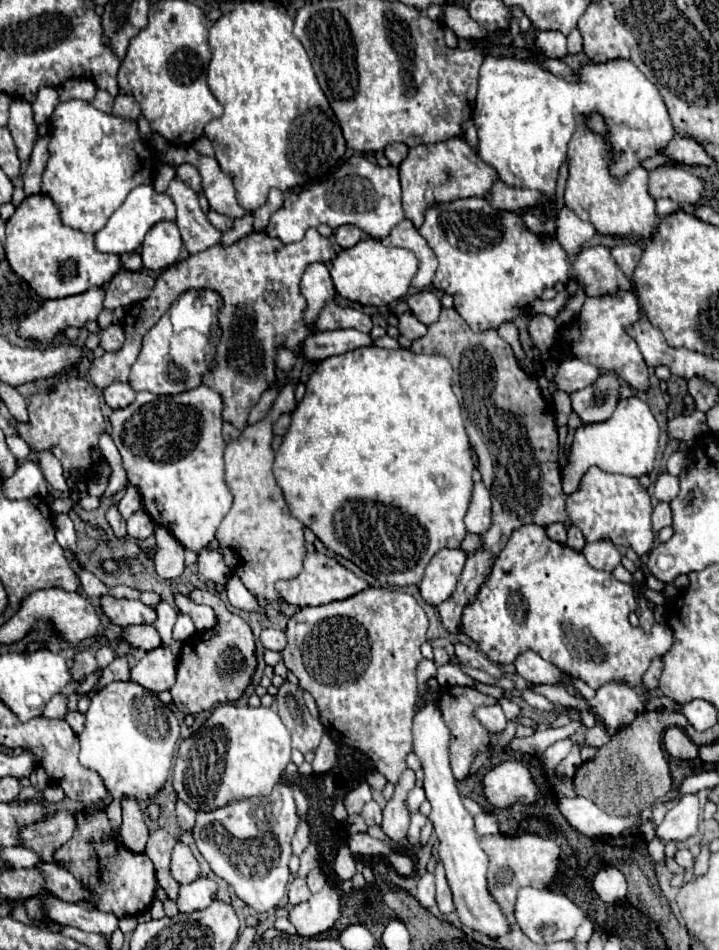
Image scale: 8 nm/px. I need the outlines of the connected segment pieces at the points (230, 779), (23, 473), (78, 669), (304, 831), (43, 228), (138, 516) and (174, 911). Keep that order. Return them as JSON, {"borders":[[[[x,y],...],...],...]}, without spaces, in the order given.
{"borders":[[[[221,704],[207,722],[179,744],[173,788],[195,812],[211,812],[229,802],[269,796],[291,762],[291,736],[273,708]]],[[[25,460],[11,478],[3,480],[3,488],[5,488],[5,496],[13,500],[47,496],[47,482],[35,460]]],[[[79,652],[79,654],[75,656],[73,668],[71,668],[71,672],[73,672],[73,680],[83,682],[91,672],[95,672],[95,668],[97,668],[97,660],[95,660],[95,656],[89,654],[89,652]]],[[[299,818],[299,826],[293,836],[293,854],[299,856],[307,846],[309,846],[309,824],[303,818]]],[[[47,194],[27,196],[7,220],[7,260],[43,300],[81,294],[91,286],[107,284],[121,268],[119,256],[101,254],[93,248],[93,234],[73,230],[59,218],[55,202]]],[[[137,510],[127,520],[127,534],[137,538],[137,540],[149,538],[153,534],[153,530],[155,530],[155,522],[151,520],[151,516],[145,510]]],[[[157,888],[157,894],[155,894],[161,902],[163,902],[163,908],[165,908],[165,915],[168,917],[173,917],[178,914],[178,909],[176,903],[165,894],[163,888]]]]}

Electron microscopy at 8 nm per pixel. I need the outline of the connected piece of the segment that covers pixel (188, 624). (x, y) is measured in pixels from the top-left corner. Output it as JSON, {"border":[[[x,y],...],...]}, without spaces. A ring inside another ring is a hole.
{"border":[[[179,616],[173,626],[173,640],[187,640],[193,634],[195,626],[189,616]]]}

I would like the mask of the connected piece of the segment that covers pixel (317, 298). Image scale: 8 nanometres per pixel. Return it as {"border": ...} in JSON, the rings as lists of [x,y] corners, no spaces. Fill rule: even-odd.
{"border":[[[315,262],[315,264],[307,266],[303,280],[301,280],[301,292],[307,300],[307,308],[303,310],[303,320],[309,328],[313,328],[323,306],[335,298],[333,280],[331,280],[331,274],[325,264]],[[329,290],[331,290],[331,296],[329,296]]]}

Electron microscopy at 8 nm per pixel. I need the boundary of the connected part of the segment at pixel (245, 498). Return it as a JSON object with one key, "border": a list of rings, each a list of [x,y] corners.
{"border":[[[289,384],[289,398],[279,398],[273,410],[259,420],[257,424],[247,426],[241,436],[227,444],[225,448],[225,482],[233,492],[233,508],[223,518],[221,526],[217,528],[215,540],[219,542],[219,554],[223,556],[225,566],[239,574],[243,584],[253,592],[261,602],[277,600],[281,606],[281,614],[291,618],[299,608],[287,604],[281,594],[275,590],[277,580],[295,578],[307,554],[305,538],[303,538],[303,524],[289,516],[285,508],[285,498],[275,484],[273,478],[273,460],[275,452],[271,448],[273,438],[273,424],[283,412],[295,410],[295,386]]]}

